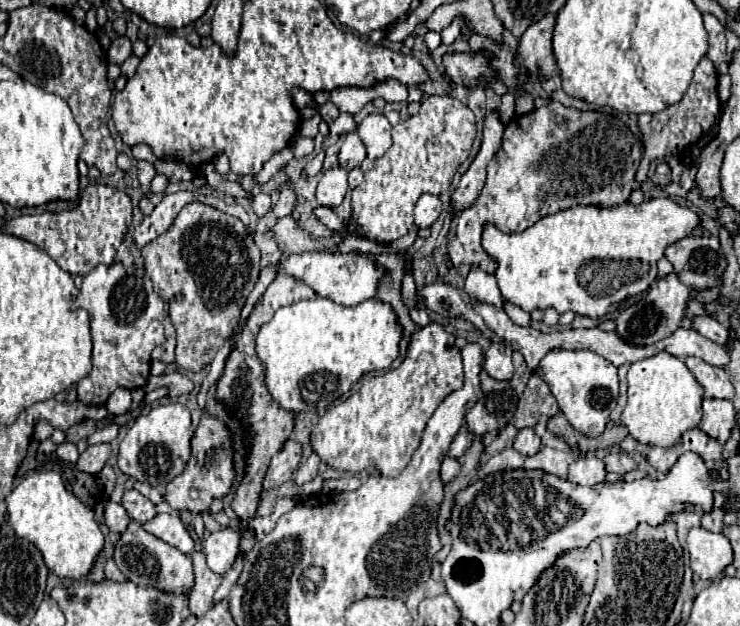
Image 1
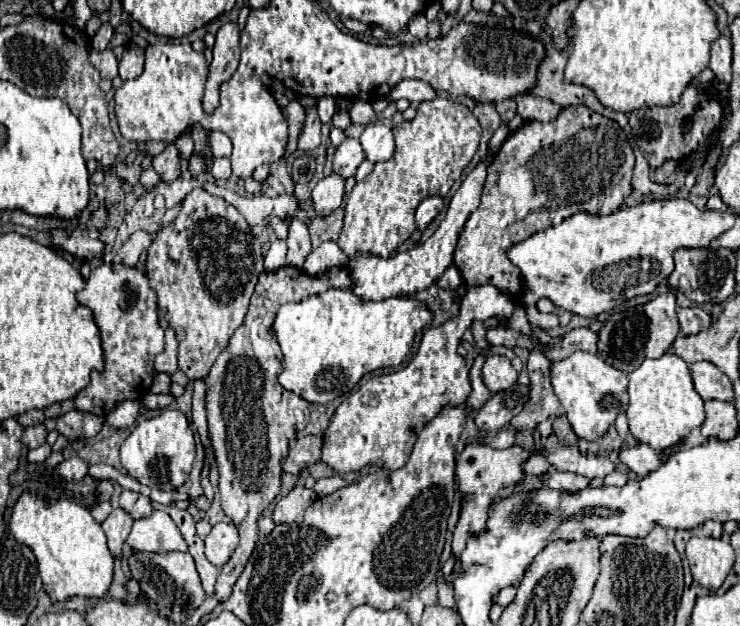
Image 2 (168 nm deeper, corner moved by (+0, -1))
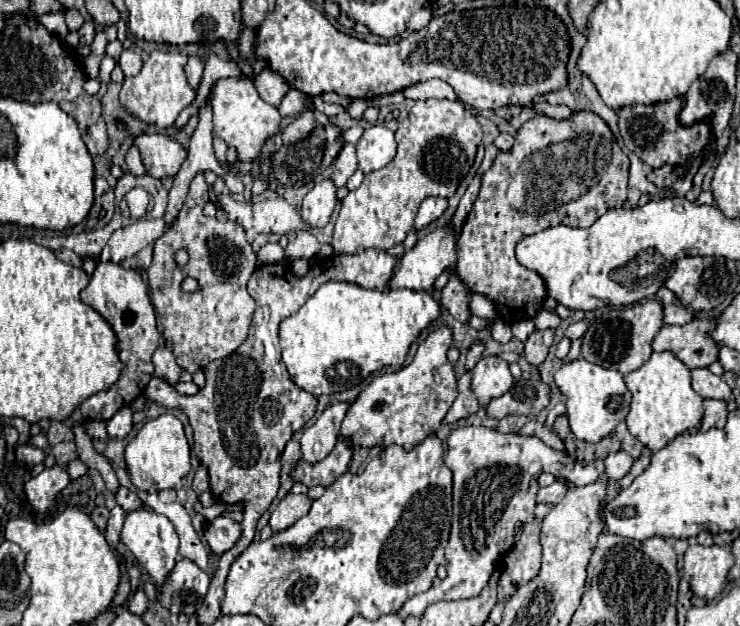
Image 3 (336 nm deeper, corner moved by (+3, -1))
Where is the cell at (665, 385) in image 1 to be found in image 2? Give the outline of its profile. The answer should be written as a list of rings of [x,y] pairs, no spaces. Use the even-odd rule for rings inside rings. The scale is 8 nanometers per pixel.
[[[665,352],[661,358],[645,360],[629,374],[627,420],[631,434],[655,450],[665,450],[677,444],[679,440],[687,438],[693,428],[703,424],[703,400],[693,386],[687,362],[683,358],[673,352]]]

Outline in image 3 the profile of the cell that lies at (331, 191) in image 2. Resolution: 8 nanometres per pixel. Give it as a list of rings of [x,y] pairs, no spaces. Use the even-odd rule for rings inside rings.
[[[332,180],[318,182],[306,196],[300,208],[300,216],[314,228],[324,228],[336,206],[336,186]]]

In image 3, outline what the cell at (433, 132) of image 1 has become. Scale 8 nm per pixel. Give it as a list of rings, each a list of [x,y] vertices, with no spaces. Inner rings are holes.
[[[436,98],[418,100],[412,106],[412,110],[408,112],[408,116],[404,120],[400,120],[400,124],[398,124],[396,158],[382,170],[364,176],[364,182],[360,184],[360,188],[348,192],[348,196],[342,200],[340,214],[338,214],[336,226],[334,226],[334,240],[332,240],[334,252],[336,254],[358,254],[358,252],[364,252],[366,248],[388,250],[394,244],[404,242],[406,234],[414,228],[414,216],[424,198],[454,196],[456,188],[460,186],[460,182],[466,178],[466,174],[472,168],[480,140],[482,140],[482,128],[478,124],[478,120],[474,118],[474,114],[470,110],[466,110],[466,106],[462,102],[436,100]]]

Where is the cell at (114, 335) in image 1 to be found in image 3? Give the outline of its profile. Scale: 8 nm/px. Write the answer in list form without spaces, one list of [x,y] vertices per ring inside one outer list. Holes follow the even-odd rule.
[[[100,262],[96,266],[90,278],[90,284],[82,290],[82,302],[98,310],[104,316],[104,320],[110,322],[110,326],[114,328],[118,336],[120,360],[126,366],[120,380],[110,390],[90,396],[80,406],[84,420],[110,420],[120,408],[130,406],[130,402],[146,390],[154,374],[152,354],[158,348],[158,338],[160,338],[156,328],[154,306],[148,296],[148,286],[144,284],[138,270],[132,270],[132,268],[126,270],[114,262]]]

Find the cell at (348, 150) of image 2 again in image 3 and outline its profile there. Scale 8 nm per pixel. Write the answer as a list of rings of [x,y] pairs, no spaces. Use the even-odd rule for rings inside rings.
[[[344,144],[336,162],[332,164],[332,182],[340,188],[346,186],[348,178],[356,172],[356,150],[352,144]]]

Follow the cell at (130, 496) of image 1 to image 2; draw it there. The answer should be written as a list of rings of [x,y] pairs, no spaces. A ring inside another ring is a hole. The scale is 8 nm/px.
[[[123,490],[121,498],[119,498],[119,506],[129,512],[135,520],[139,518],[147,518],[153,514],[153,506],[151,500],[139,492],[131,492],[131,490]]]

